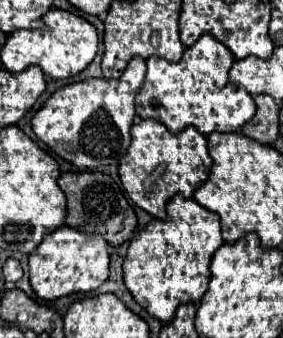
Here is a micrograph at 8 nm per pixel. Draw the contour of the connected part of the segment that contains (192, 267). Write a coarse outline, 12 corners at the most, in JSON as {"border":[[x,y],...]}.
{"border":[[174,196],[130,240],[124,282],[162,322],[198,302],[220,216]]}

